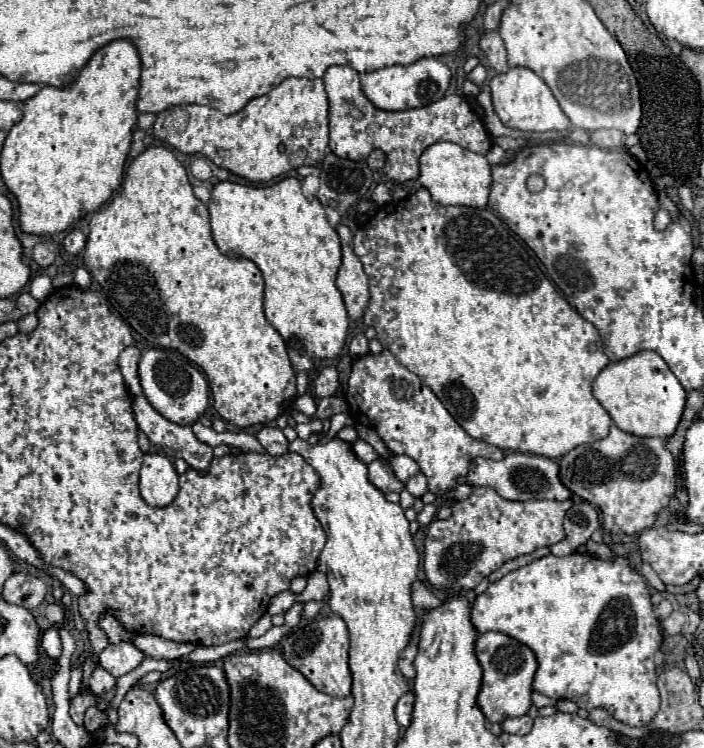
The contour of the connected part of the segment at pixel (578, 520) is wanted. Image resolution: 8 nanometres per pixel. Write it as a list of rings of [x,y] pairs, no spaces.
[[[574,497],[574,505],[566,511],[566,517],[564,517],[566,539],[552,545],[552,555],[564,557],[574,553],[576,547],[586,543],[598,527],[600,527],[600,519],[598,519],[596,507],[580,497]]]

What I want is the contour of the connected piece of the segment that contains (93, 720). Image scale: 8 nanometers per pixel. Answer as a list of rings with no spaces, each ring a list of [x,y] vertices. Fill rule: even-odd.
[[[96,706],[88,707],[84,715],[84,727],[89,732],[94,732],[100,727],[108,725],[106,713]]]

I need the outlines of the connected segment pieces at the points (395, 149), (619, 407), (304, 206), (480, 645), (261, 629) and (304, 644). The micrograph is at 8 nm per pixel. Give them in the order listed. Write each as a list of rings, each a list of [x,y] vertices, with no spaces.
[[[334,65],[322,77],[330,101],[330,149],[344,159],[364,161],[372,149],[382,149],[386,153],[384,173],[398,181],[416,179],[418,173],[418,159],[424,147],[438,143],[438,141],[452,141],[464,149],[474,153],[486,155],[492,147],[488,131],[484,123],[472,113],[470,105],[460,95],[442,97],[436,103],[426,107],[408,109],[408,111],[380,111],[368,103],[362,95],[358,73],[348,65]]]
[[[640,351],[618,363],[608,363],[594,379],[594,397],[608,411],[612,421],[632,435],[668,439],[682,417],[686,391],[666,361],[654,351]]]
[[[286,177],[268,187],[248,187],[222,181],[212,189],[208,211],[218,249],[232,257],[246,257],[260,267],[264,279],[265,317],[282,335],[296,373],[298,395],[304,395],[308,389],[308,369],[312,367],[312,361],[338,357],[348,335],[348,313],[342,293],[336,287],[336,273],[342,263],[338,233],[330,227],[320,201],[316,197],[306,199],[300,191],[300,181],[294,177]]]
[[[482,633],[474,645],[478,663],[482,667],[482,687],[476,697],[478,707],[490,723],[502,723],[504,717],[522,717],[528,713],[532,701],[532,679],[536,673],[534,653],[516,639],[502,633]]]
[[[266,613],[266,615],[264,615],[264,617],[250,629],[248,637],[260,637],[260,635],[264,635],[270,627],[272,627],[272,617]]]
[[[332,615],[324,619],[314,619],[300,623],[288,635],[282,637],[284,659],[296,667],[312,685],[332,697],[348,697],[352,675],[348,667],[348,627],[342,617]]]

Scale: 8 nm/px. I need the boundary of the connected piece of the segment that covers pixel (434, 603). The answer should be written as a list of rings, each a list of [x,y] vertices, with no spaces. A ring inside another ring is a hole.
[[[416,581],[412,585],[412,601],[416,607],[422,607],[422,609],[436,609],[442,605],[442,599],[438,599],[424,583]]]

